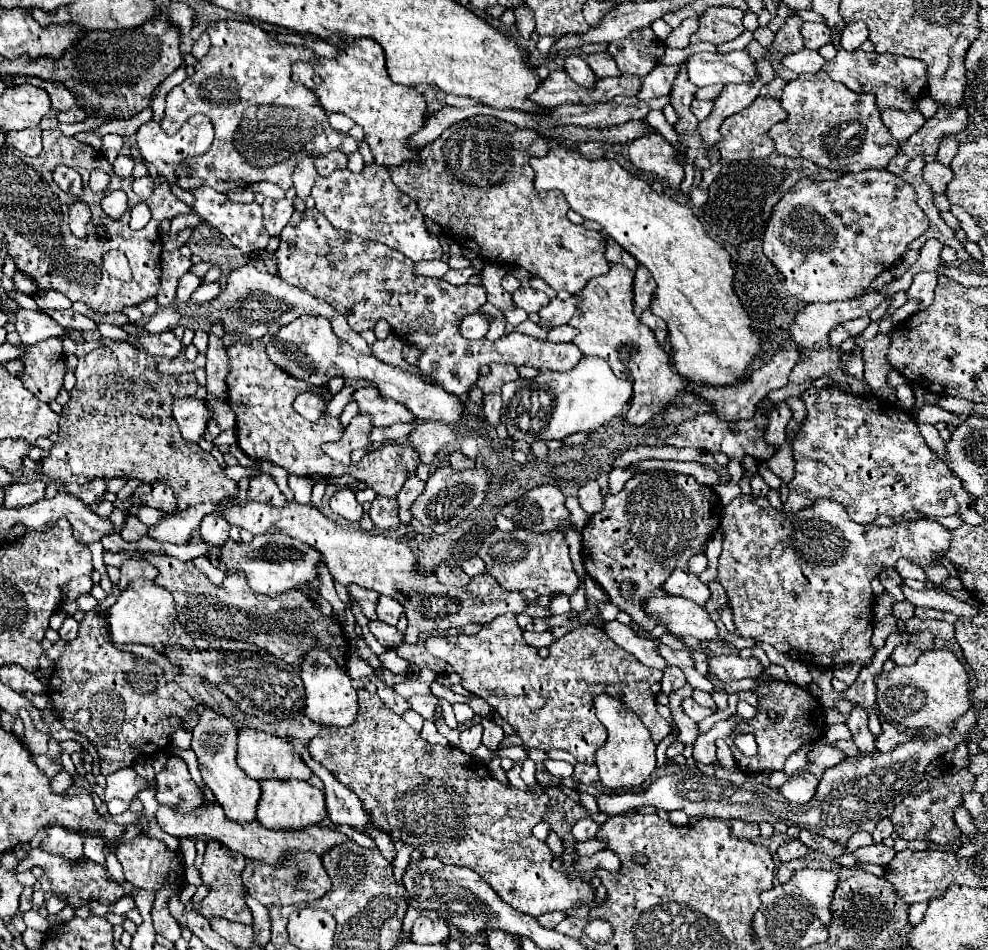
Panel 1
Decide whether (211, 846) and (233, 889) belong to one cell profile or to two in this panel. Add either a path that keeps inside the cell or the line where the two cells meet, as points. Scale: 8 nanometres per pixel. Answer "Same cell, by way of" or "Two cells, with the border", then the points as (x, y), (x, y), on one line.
Same cell, by way of (214, 859)

